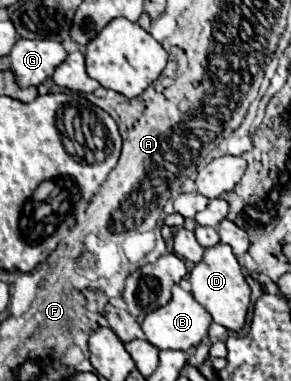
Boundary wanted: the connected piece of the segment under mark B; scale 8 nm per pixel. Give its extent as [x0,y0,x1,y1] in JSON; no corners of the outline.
[142,286,212,350]

